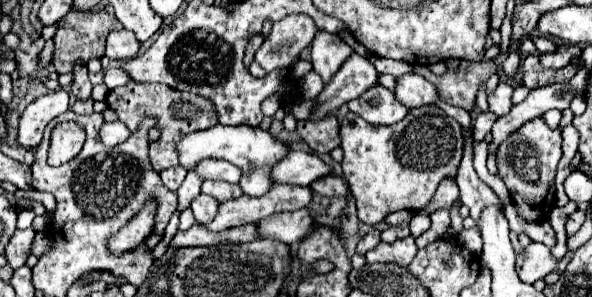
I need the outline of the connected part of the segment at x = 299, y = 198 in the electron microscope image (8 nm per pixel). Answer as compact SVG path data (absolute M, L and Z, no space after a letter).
M274 184L264 196L252 198L242 194L236 200L228 200L220 204L218 214L212 222L202 224L210 232L220 232L226 228L234 228L240 224L252 224L256 220L268 218L278 210L300 210L306 208L312 200L312 190L296 184Z

